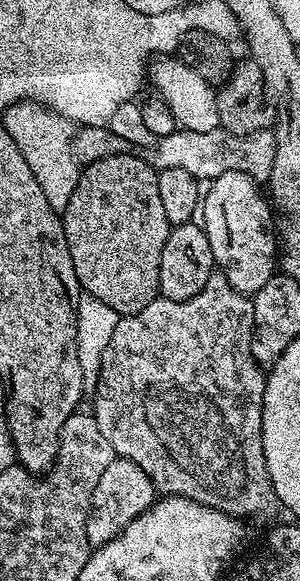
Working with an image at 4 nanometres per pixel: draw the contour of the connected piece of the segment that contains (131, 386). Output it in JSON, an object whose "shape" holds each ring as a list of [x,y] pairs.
{"shape":[[[213,271],[206,287],[202,287],[198,295],[185,301],[175,301],[158,295],[150,303],[146,303],[142,311],[121,316],[118,327],[114,327],[114,335],[110,335],[110,343],[106,343],[106,351],[100,364],[100,378],[94,390],[96,398],[90,406],[90,412],[98,423],[98,431],[106,435],[113,454],[138,463],[138,467],[142,467],[142,471],[150,475],[157,491],[169,497],[185,497],[191,501],[197,501],[206,507],[229,513],[231,517],[237,519],[260,517],[271,505],[277,504],[270,483],[270,471],[266,471],[266,455],[262,447],[262,407],[266,373],[252,354],[253,327],[252,297],[236,290],[224,277],[223,272]]]}

